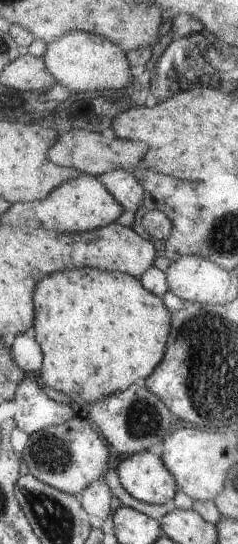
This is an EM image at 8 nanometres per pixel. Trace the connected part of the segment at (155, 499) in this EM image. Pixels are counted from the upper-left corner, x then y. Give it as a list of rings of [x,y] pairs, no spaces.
[[[147,450],[123,459],[116,469],[125,491],[145,503],[171,506],[178,483],[157,450]]]

